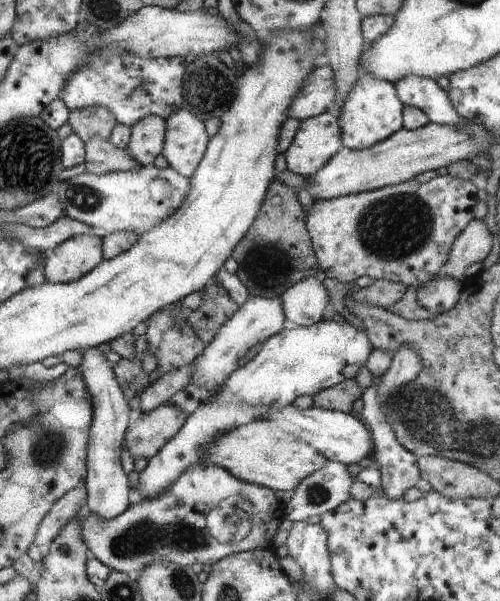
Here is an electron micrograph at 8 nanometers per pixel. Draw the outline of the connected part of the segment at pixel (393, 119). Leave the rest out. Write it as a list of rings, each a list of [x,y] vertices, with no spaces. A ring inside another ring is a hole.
[[[360,72],[342,104],[339,126],[343,146],[349,150],[370,148],[402,129],[403,104],[398,98],[394,84],[382,78],[374,78],[372,74]]]

